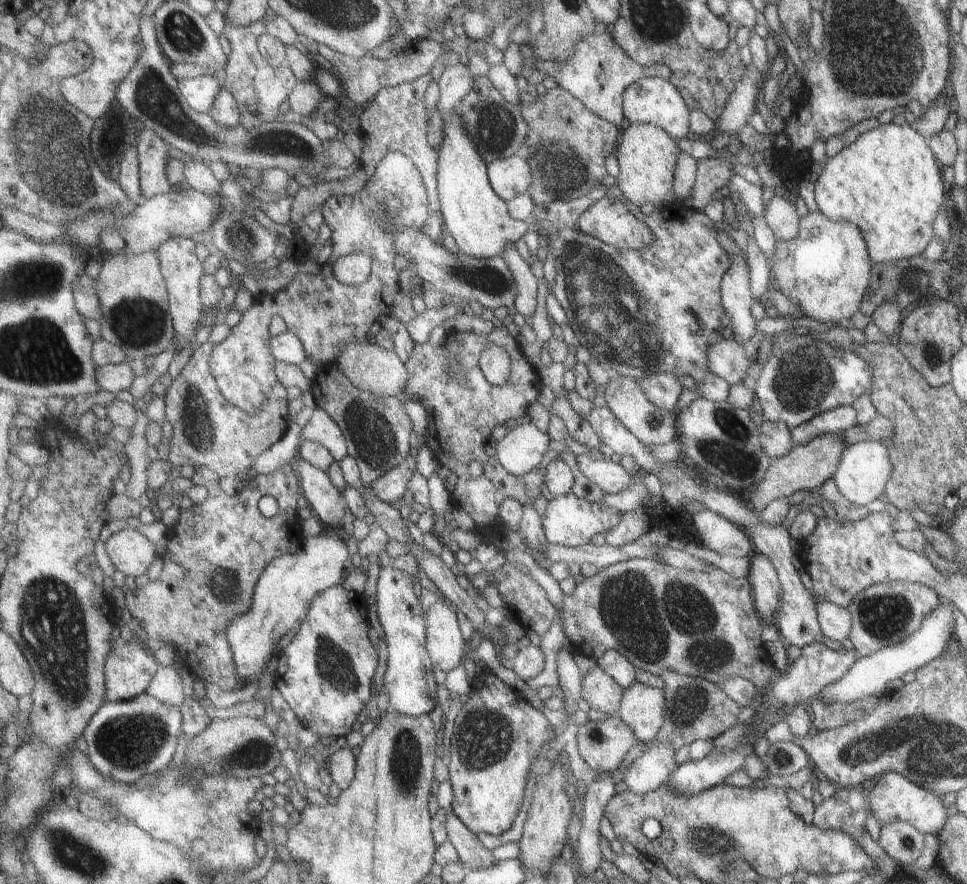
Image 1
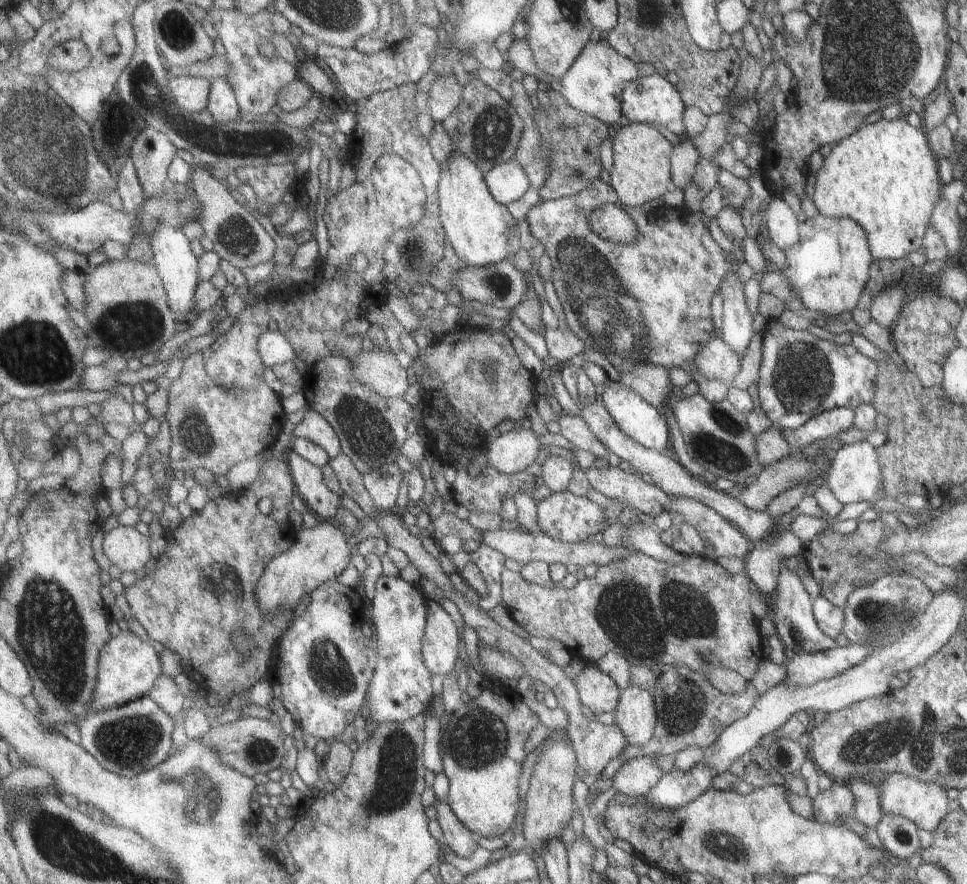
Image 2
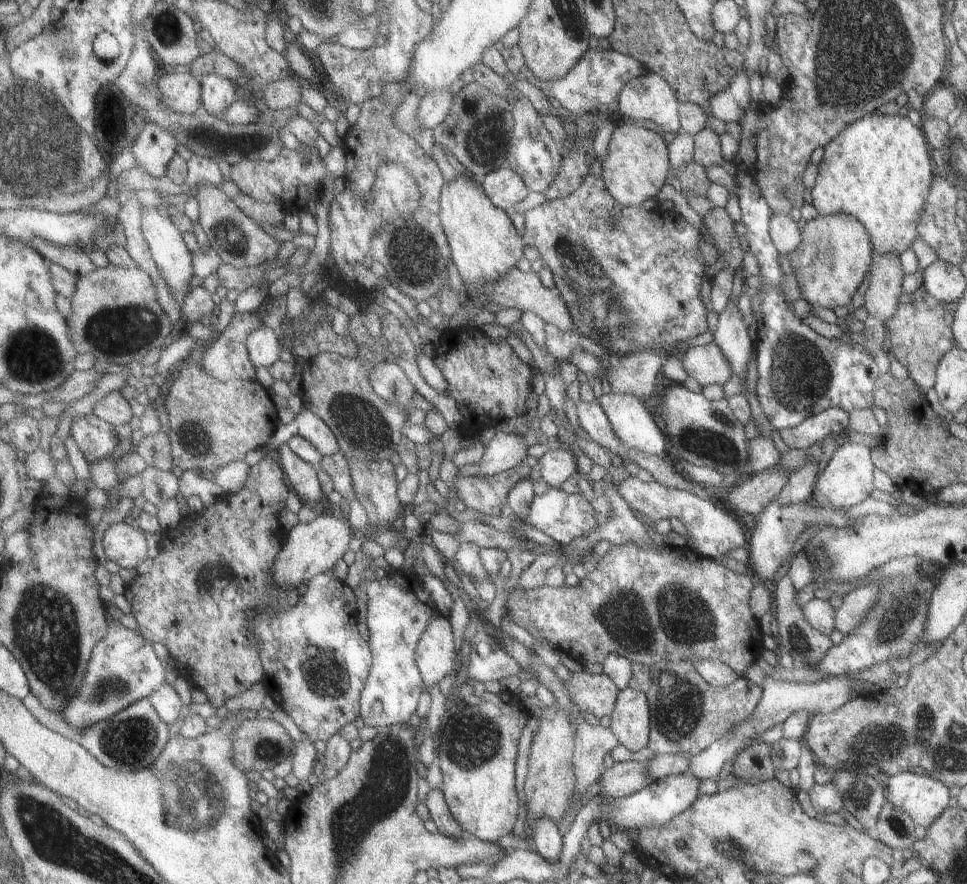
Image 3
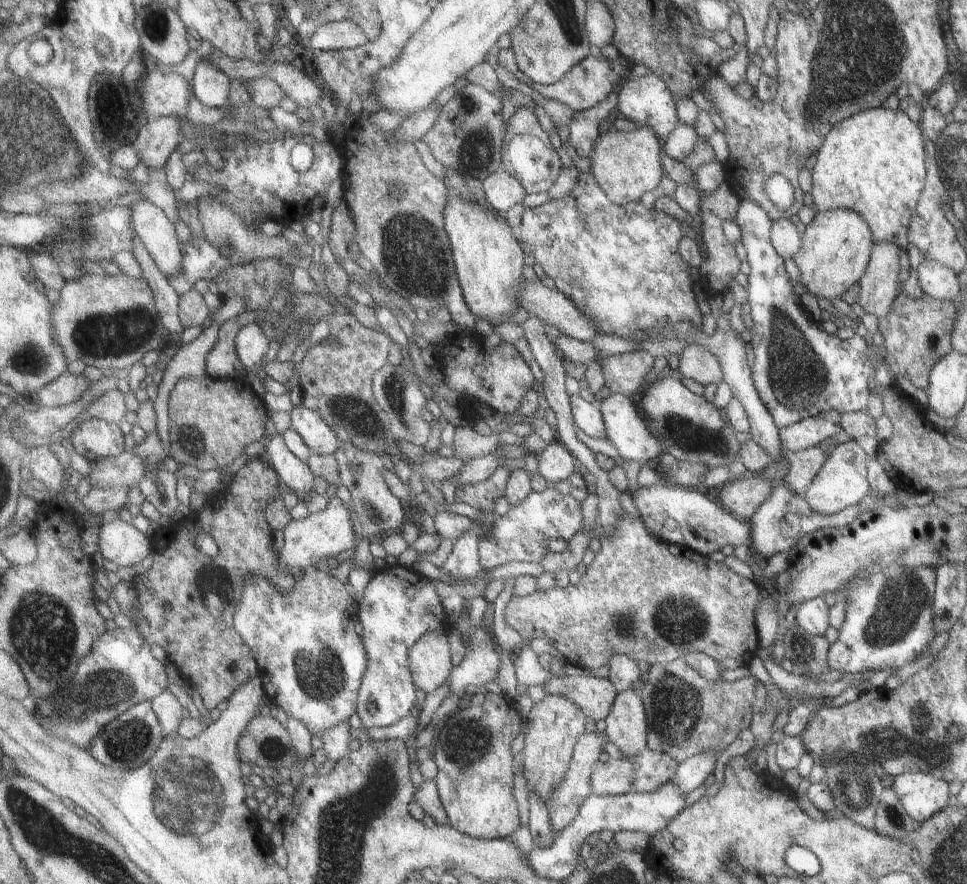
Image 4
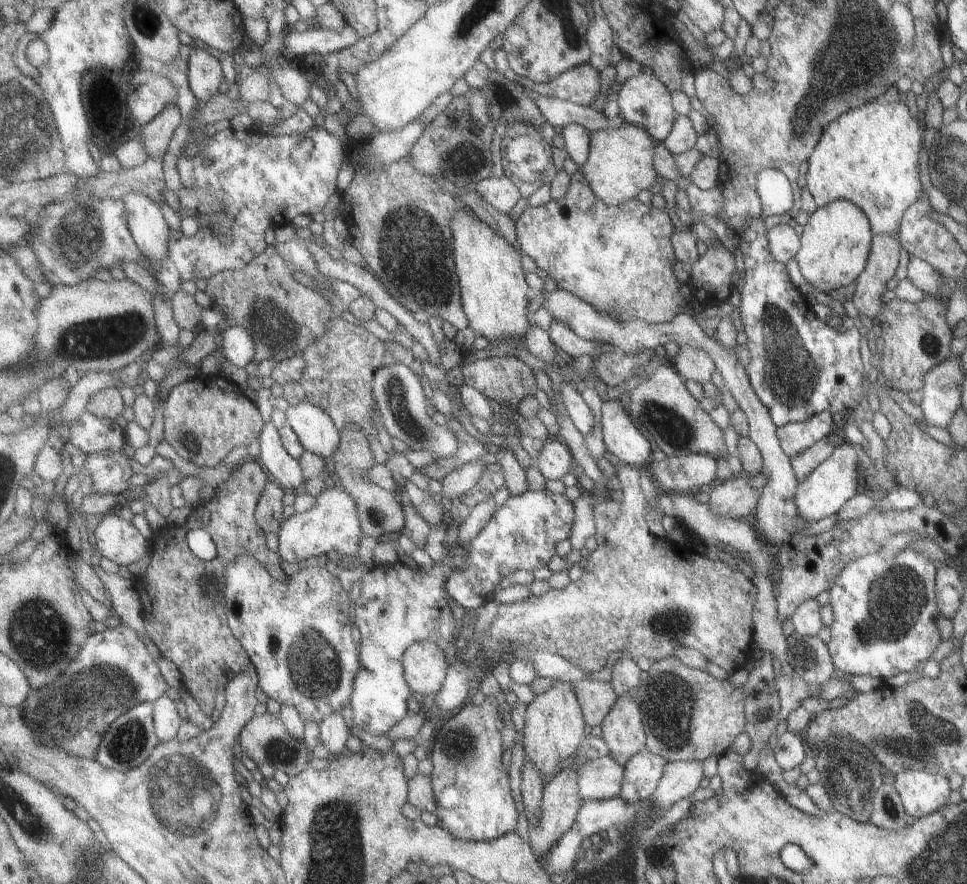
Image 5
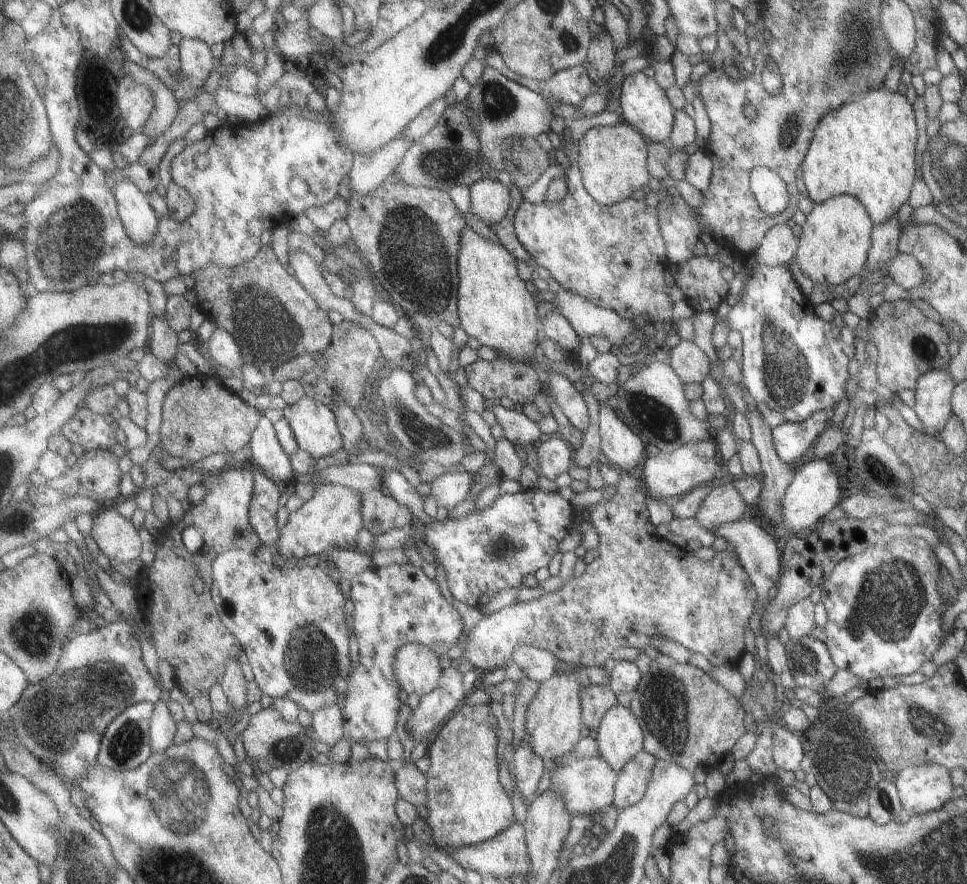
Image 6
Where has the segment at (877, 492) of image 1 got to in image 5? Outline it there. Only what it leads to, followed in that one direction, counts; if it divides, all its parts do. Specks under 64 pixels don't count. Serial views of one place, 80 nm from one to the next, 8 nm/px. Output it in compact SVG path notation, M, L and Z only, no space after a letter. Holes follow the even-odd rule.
M844 441L840 446L835 447L826 460L819 462L801 482L796 482L793 490L793 504L797 510L795 514L803 522L810 524L818 521L819 518L836 514L851 496L858 494L857 489L867 490L866 480L857 472L857 461L859 456L848 442Z

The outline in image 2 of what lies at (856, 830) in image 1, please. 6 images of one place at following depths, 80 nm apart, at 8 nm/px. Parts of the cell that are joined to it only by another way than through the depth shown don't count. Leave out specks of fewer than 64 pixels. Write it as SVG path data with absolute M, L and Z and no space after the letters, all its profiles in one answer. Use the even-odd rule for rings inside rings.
M833 781L830 788L819 791L818 794L810 799L812 804L812 818L820 823L829 825L849 816L852 806L856 801L852 792L841 781Z

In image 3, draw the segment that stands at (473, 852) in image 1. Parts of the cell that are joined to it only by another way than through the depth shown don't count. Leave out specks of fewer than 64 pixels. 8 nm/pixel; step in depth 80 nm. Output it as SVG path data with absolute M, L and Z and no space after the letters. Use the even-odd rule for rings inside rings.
M431 788L423 802L427 806L430 816L436 823L438 830L444 835L447 837L461 837L463 834L467 834L449 810L441 789Z

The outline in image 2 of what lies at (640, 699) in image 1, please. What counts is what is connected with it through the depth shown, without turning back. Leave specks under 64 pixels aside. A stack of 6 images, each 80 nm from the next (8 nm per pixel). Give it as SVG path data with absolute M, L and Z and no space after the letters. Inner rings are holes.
M630 684L623 690L614 714L615 723L625 733L630 747L647 744L656 734L658 720L656 696L653 690Z

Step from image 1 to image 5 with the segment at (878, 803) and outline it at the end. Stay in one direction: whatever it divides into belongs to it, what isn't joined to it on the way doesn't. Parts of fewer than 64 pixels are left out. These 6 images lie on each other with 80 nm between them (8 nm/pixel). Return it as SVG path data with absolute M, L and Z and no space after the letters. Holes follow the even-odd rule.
M907 768L893 778L902 808L912 819L936 812L948 802L948 778L927 769Z

